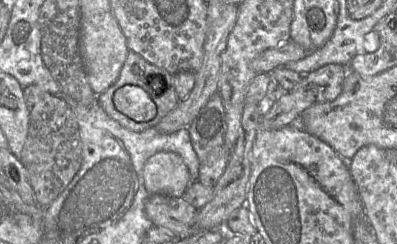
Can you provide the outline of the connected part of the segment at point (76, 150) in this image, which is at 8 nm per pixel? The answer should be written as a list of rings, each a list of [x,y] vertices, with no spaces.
[[[39,85],[24,88],[29,110],[29,129],[20,161],[28,171],[37,204],[49,206],[72,181],[82,164],[82,143],[76,116],[62,97],[53,95]]]

